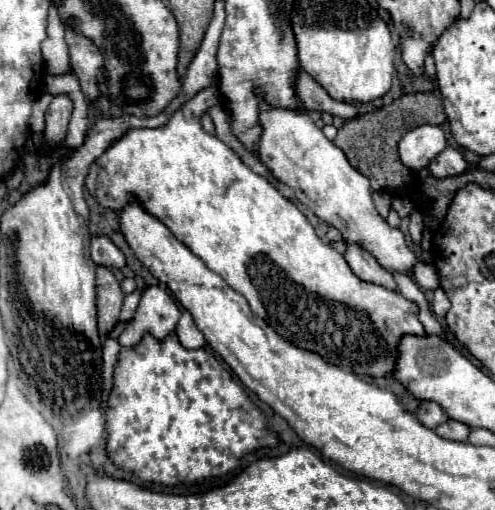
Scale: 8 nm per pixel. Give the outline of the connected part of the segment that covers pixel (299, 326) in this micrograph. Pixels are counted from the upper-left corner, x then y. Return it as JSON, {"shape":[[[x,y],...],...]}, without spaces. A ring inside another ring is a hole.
{"shape":[[[210,86],[188,100],[188,106],[176,110],[166,126],[130,130],[106,150],[106,188],[92,188],[98,178],[96,172],[90,172],[86,178],[88,192],[100,206],[110,210],[124,208],[130,196],[138,198],[142,206],[164,222],[212,272],[248,300],[256,318],[264,320],[292,346],[316,352],[326,362],[342,366],[356,376],[382,378],[394,374],[402,336],[424,336],[416,304],[398,292],[360,280],[344,256],[316,236],[312,224],[294,202],[284,198],[266,178],[254,174],[232,148],[202,130],[200,114],[218,102],[218,88]]]}

